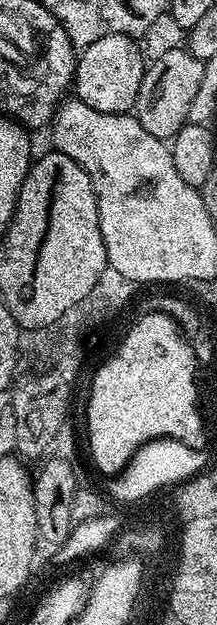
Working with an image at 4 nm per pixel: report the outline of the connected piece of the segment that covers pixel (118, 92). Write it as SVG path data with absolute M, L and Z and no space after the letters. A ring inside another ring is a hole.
M109 35L108 37L100 37L100 41L92 41L92 45L81 48L80 54L77 56L74 64L74 81L72 84L72 91L77 98L84 101L84 105L92 105L92 109L100 109L100 113L116 113L117 115L125 115L133 112L136 105L136 97L140 93L140 81L146 72L147 60L142 57L142 48L137 38L129 35Z

